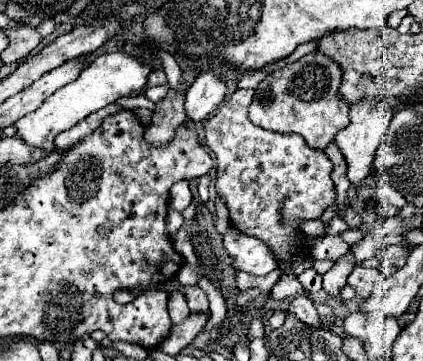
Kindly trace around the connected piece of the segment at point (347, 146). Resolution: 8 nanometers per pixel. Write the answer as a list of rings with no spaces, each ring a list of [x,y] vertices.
[[[362,101],[360,105],[350,107],[350,125],[336,135],[336,145],[348,163],[348,179],[354,185],[358,185],[374,167],[374,155],[388,131],[390,119],[392,119],[392,109],[384,101],[378,101],[376,105],[372,105],[372,101]]]

